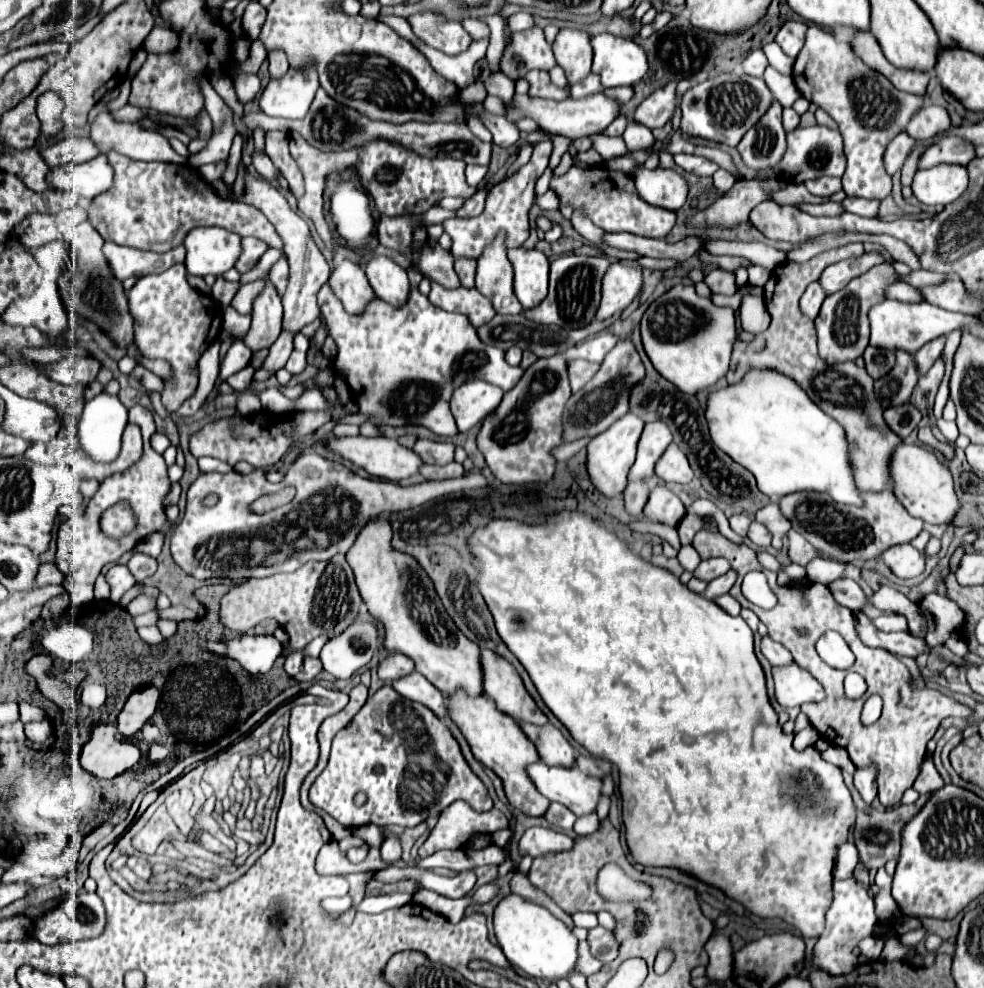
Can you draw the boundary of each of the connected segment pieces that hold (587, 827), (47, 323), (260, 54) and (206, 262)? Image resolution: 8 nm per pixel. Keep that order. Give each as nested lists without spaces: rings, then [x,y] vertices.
[[[586,814],[586,816],[580,816],[574,824],[574,832],[584,836],[584,834],[592,834],[600,828],[600,820],[596,814]]]
[[[54,282],[40,284],[32,296],[12,302],[2,318],[8,324],[34,326],[50,340],[58,340],[68,328],[68,312],[58,298],[58,286]]]
[[[254,40],[252,42],[252,50],[250,50],[250,62],[238,62],[236,64],[236,68],[238,70],[244,70],[244,72],[252,72],[252,74],[256,74],[256,70],[260,68],[260,64],[262,64],[262,60],[266,58],[266,50],[264,50],[264,44],[260,42],[260,40]]]
[[[218,226],[194,228],[184,238],[186,270],[194,276],[222,276],[240,258],[240,236]]]

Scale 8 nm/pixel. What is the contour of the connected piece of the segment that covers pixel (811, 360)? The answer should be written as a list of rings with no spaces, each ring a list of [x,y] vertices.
[[[850,242],[848,246],[838,246],[836,250],[828,250],[824,254],[816,254],[808,262],[782,262],[764,284],[764,300],[768,302],[768,312],[772,316],[772,324],[754,336],[752,342],[736,340],[732,348],[730,368],[726,374],[728,384],[736,384],[742,380],[748,368],[774,368],[790,378],[794,378],[808,396],[828,414],[832,416],[846,432],[848,454],[852,462],[852,474],[856,478],[856,486],[862,492],[880,492],[888,488],[888,462],[894,448],[902,442],[884,422],[882,408],[874,396],[874,380],[868,376],[864,368],[858,368],[854,362],[844,362],[836,366],[828,366],[818,356],[816,346],[816,328],[814,320],[804,318],[800,310],[800,296],[806,286],[822,274],[822,270],[834,262],[846,258],[858,258],[864,254],[864,246],[860,242]]]

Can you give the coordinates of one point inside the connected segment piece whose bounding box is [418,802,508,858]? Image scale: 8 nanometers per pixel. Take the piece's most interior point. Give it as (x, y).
(458, 823)

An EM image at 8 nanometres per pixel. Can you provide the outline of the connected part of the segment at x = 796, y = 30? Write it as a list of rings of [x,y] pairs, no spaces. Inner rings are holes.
[[[788,20],[780,28],[780,32],[776,34],[776,42],[782,46],[786,56],[796,58],[796,54],[804,46],[804,32],[806,30],[808,30],[808,24],[806,22],[796,22],[796,20]]]

